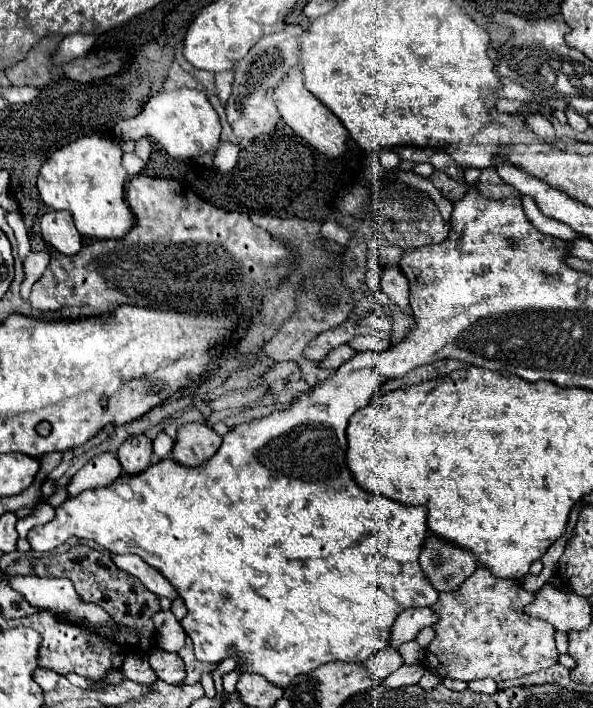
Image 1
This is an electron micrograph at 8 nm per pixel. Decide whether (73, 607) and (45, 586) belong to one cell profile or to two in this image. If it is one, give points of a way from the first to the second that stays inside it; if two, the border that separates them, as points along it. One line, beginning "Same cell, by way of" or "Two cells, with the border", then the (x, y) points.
Same cell, by way of (59, 596)

